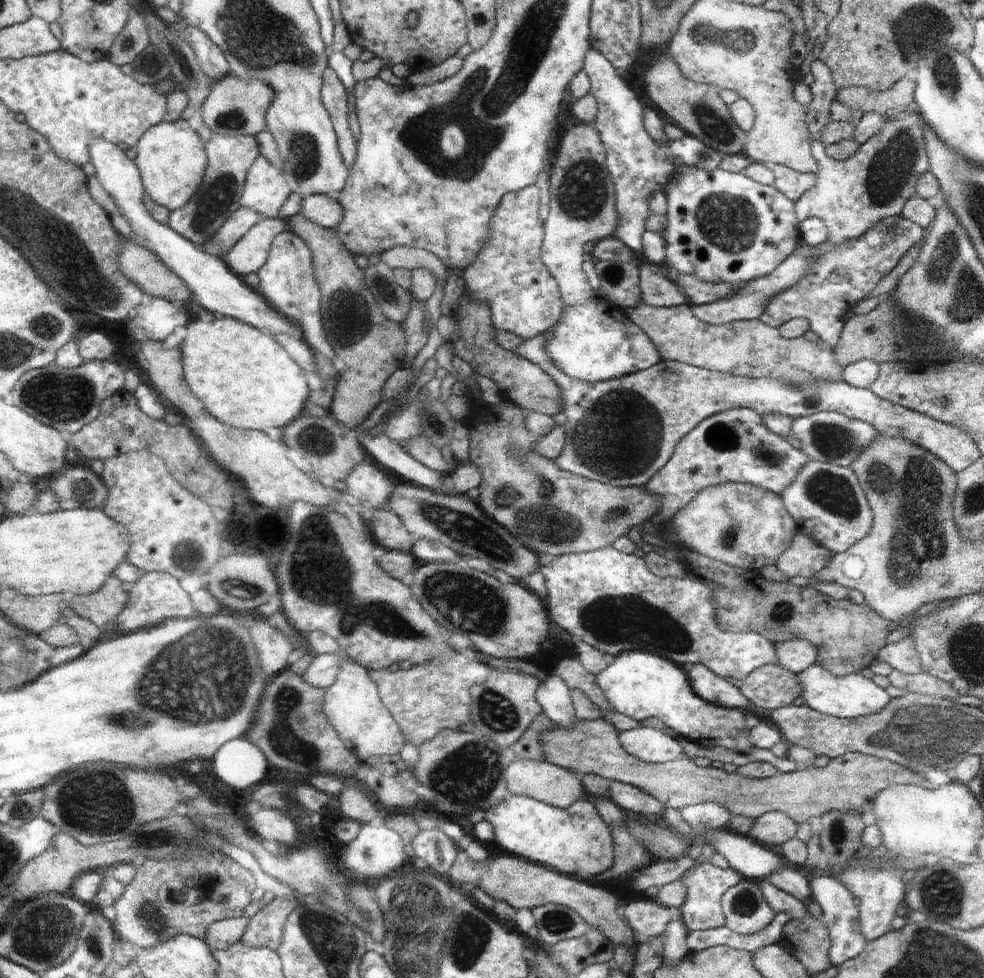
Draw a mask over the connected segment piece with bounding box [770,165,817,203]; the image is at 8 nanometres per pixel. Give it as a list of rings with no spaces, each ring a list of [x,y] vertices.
[[[770,165],[770,169],[774,175],[773,186],[793,203],[817,181],[815,173],[801,173],[784,165]]]

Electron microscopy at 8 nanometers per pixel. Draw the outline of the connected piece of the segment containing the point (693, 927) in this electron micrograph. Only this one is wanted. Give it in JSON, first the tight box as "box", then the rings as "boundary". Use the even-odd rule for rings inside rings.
{"box":[681,863,742,932],"boundary":[[[702,863],[696,868],[685,872],[684,879],[687,895],[684,904],[681,906],[681,920],[688,932],[703,931],[725,925],[725,916],[722,912],[722,895],[732,886],[736,886],[742,880],[740,873],[734,869],[719,869],[712,863]]]}

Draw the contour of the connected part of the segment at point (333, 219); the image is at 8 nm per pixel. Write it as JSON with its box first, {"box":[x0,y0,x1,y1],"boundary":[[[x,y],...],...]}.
{"box":[301,193,343,229],"boundary":[[[320,193],[306,196],[301,212],[314,224],[327,229],[335,229],[343,221],[343,208],[336,196]]]}

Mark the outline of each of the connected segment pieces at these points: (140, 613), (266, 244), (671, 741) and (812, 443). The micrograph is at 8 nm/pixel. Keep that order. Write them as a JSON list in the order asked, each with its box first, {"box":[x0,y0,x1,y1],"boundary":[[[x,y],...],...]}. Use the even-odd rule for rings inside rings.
[{"box":[120,564,194,633],"boundary":[[[124,564],[124,568],[120,568],[120,580],[122,582],[136,582],[134,588],[130,590],[130,602],[128,608],[124,608],[120,612],[120,628],[126,630],[126,633],[132,630],[140,630],[146,626],[158,626],[168,618],[190,618],[194,616],[194,608],[192,602],[188,598],[188,594],[180,588],[178,580],[172,578],[170,574],[162,574],[162,572],[148,572],[142,576],[138,568],[134,568],[132,564]]]},{"box":[223,219,286,278],"boundary":[[[261,219],[227,252],[223,260],[242,278],[262,270],[270,256],[271,244],[286,230],[286,220]]]},{"box":[619,727,684,763],"boundary":[[[652,727],[619,731],[619,740],[632,756],[648,763],[665,763],[684,755],[682,745],[673,733]]]},{"box":[791,411,884,467],"boundary":[[[822,411],[807,417],[798,417],[793,420],[791,434],[794,436],[796,446],[804,451],[810,460],[841,467],[849,467],[867,446],[884,436],[869,422],[852,419],[834,411]]]}]

